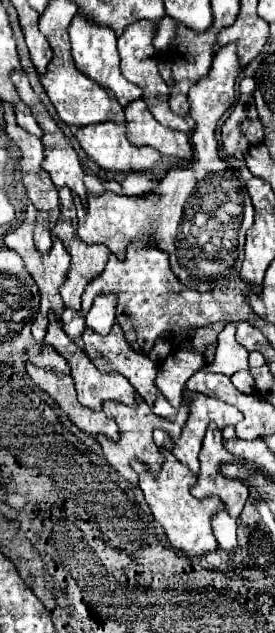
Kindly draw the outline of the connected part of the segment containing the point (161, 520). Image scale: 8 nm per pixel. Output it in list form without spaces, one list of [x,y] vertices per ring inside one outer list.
[[[164,450],[164,456],[166,456],[166,462],[162,464],[162,472],[158,474],[158,478],[152,478],[148,468],[144,468],[140,462],[136,460],[132,462],[132,468],[136,470],[140,478],[140,488],[154,514],[154,520],[164,528],[170,546],[184,552],[186,556],[192,558],[192,556],[216,552],[218,542],[214,538],[210,522],[218,510],[224,510],[224,504],[220,500],[196,500],[190,494],[190,488],[196,484],[196,476],[192,476],[188,468],[184,468],[168,450]]]

